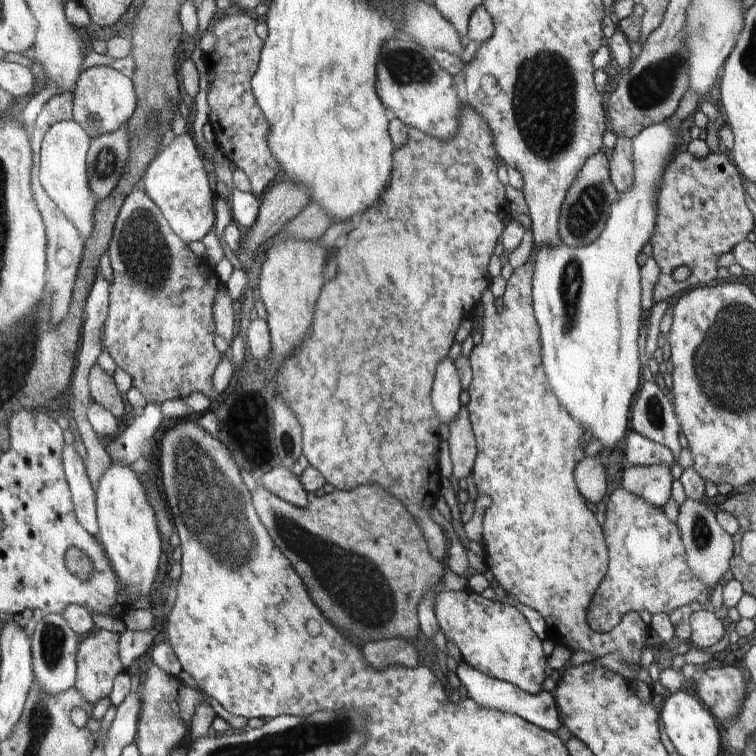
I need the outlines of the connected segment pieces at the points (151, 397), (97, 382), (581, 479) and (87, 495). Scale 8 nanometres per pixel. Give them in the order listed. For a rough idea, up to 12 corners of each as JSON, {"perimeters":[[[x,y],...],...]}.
{"perimeters":[[[132,191],[102,345],[147,402],[213,399],[221,281]],[[98,364],[90,368],[89,393],[116,418],[124,402],[114,379]],[[585,456],[574,468],[583,498],[598,506],[606,494],[604,465]],[[64,444],[62,466],[82,528],[99,538],[95,491],[85,462]]]}

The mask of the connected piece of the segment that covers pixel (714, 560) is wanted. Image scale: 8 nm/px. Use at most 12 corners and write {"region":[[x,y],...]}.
{"region":[[687,498],[676,524],[692,574],[712,590],[730,569],[733,536],[705,500]]}

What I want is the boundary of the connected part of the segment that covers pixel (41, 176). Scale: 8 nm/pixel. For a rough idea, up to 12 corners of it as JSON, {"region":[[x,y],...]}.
{"region":[[76,121],[42,139],[38,180],[84,240],[94,226],[86,157]]}

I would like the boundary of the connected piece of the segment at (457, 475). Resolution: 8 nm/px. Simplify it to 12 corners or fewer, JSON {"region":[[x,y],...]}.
{"region":[[467,407],[448,424],[452,476],[471,475],[477,455]]}

